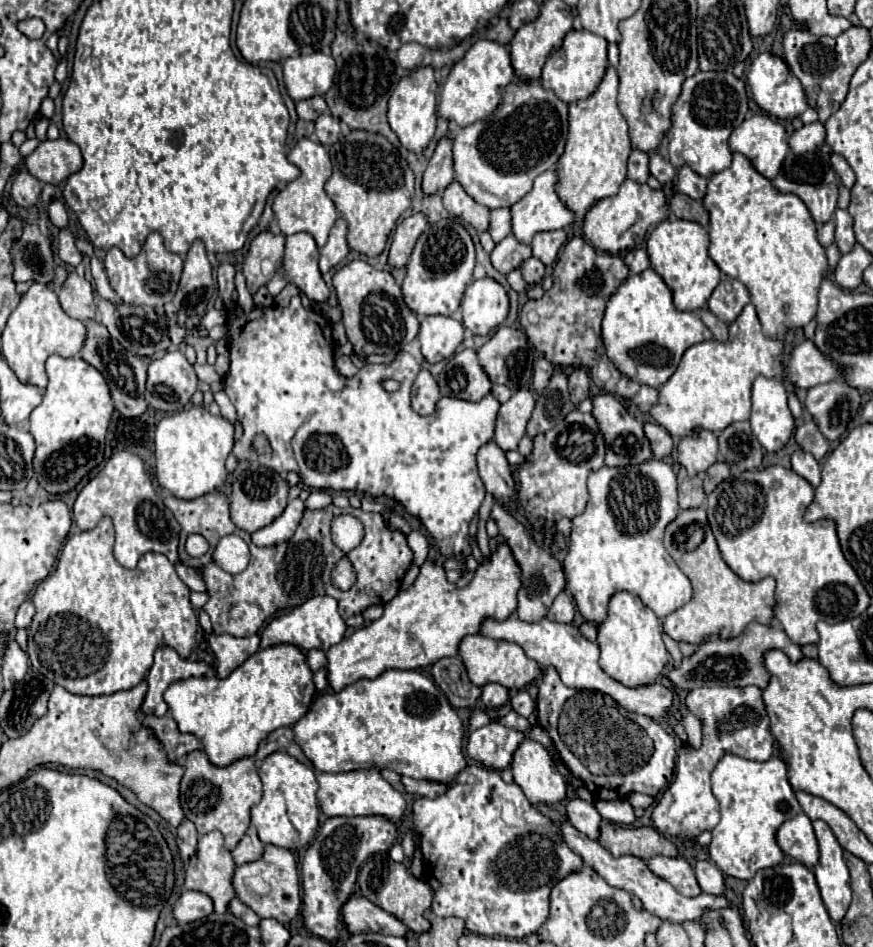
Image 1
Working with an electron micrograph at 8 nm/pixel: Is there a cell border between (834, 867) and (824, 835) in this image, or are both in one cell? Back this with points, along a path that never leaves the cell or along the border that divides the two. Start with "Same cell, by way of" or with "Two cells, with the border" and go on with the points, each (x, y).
Same cell, by way of (833, 866)

